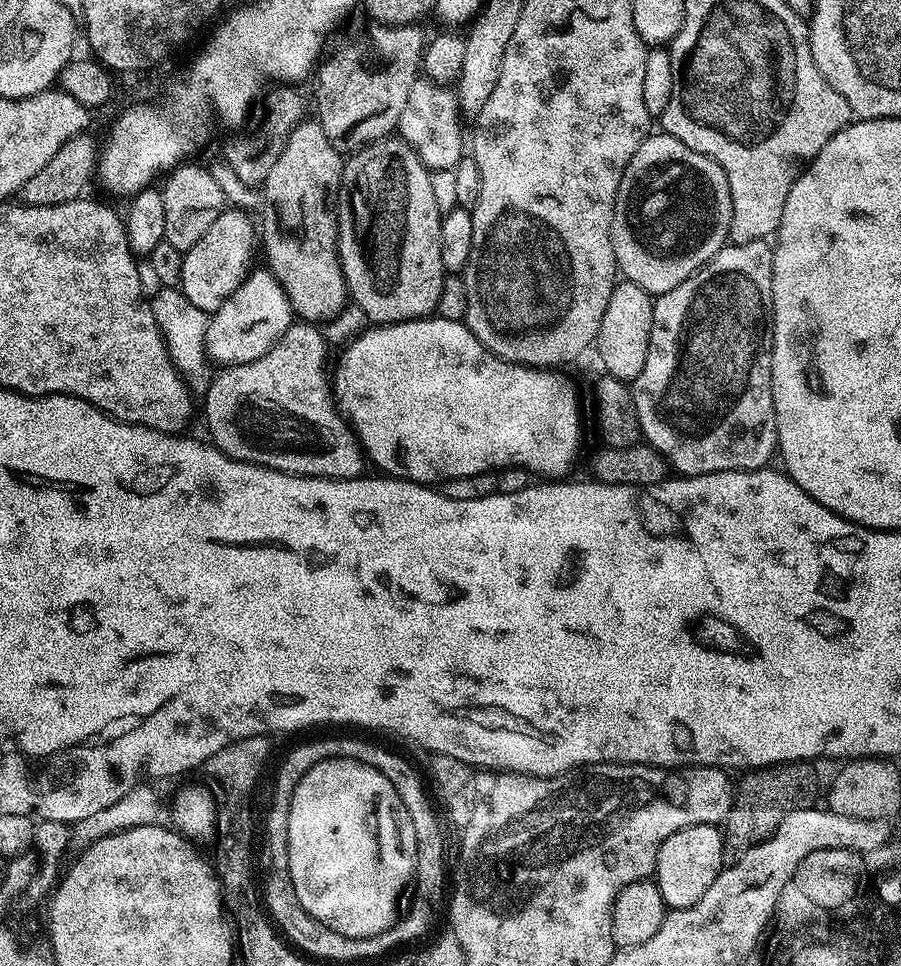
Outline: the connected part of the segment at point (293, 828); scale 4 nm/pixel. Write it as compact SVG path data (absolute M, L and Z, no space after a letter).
M330 758L310 766L306 774L294 786L294 794L290 798L290 830L288 831L288 871L286 873L293 892L296 893L298 902L306 910L306 914L314 917L319 924L330 930L338 930L338 934L346 934L346 938L370 938L374 934L382 934L387 928L391 928L398 919L396 903L404 892L404 887L413 883L416 875L416 843L414 842L414 822L410 822L410 814L406 814L406 806L402 798L398 798L398 790L390 786L390 778L374 766L364 764L361 760L350 758Z

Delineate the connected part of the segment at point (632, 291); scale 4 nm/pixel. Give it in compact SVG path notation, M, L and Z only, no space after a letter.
M621 279L616 289L610 294L610 302L606 306L606 314L602 314L602 326L596 336L595 351L600 351L600 360L604 363L603 371L616 380L631 382L642 374L642 366L646 366L646 350L650 346L650 334L654 322L654 297L652 293L642 290L634 282Z

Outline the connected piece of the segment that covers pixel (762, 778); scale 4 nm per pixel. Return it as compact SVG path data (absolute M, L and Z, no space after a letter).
M808 762L772 764L768 768L745 771L741 776L744 777L741 778L740 784L738 780L734 788L732 809L722 824L727 847L736 848L737 853L769 840L778 830L782 818L786 818L786 814L813 807L817 803L816 795L819 792L821 795L822 792L821 778Z

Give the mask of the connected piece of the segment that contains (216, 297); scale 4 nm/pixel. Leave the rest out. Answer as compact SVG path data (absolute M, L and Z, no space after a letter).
M229 207L218 214L210 230L206 230L206 234L202 234L202 238L198 238L198 242L194 242L194 246L190 246L190 250L184 253L182 278L178 287L186 294L186 298L190 298L190 302L194 302L194 306L198 306L198 310L209 314L217 312L248 275L253 263L254 244L252 220L248 216L251 215L247 211Z

